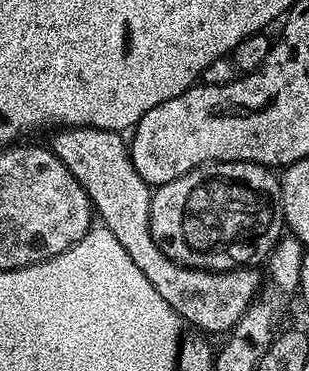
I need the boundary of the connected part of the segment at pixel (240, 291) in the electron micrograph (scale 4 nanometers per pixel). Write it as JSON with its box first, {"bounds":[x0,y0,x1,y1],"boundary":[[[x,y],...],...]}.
{"bounds":[48,128,264,333],"boundary":[[[60,128],[48,141],[50,151],[68,166],[72,178],[80,182],[90,199],[93,211],[100,219],[101,227],[107,228],[124,246],[128,258],[136,262],[140,274],[152,282],[156,294],[176,310],[176,314],[187,325],[195,324],[195,329],[203,333],[229,333],[248,306],[256,299],[256,293],[263,287],[264,276],[257,267],[230,268],[226,272],[208,272],[205,268],[186,268],[169,260],[156,246],[150,233],[150,198],[151,185],[136,174],[136,166],[130,159],[127,141],[117,132],[109,132],[103,128]]]}

